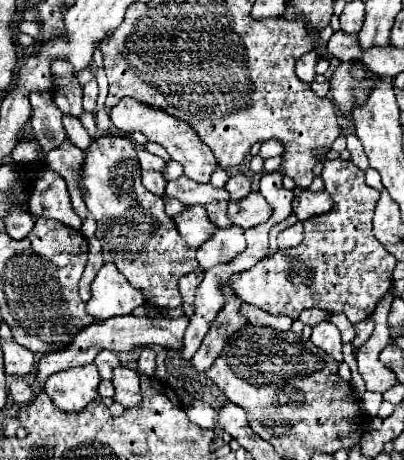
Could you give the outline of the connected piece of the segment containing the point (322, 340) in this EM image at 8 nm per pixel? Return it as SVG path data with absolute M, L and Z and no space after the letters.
M320 323L312 331L312 343L320 349L324 349L328 355L332 355L338 363L342 363L342 339L340 331L332 323Z

